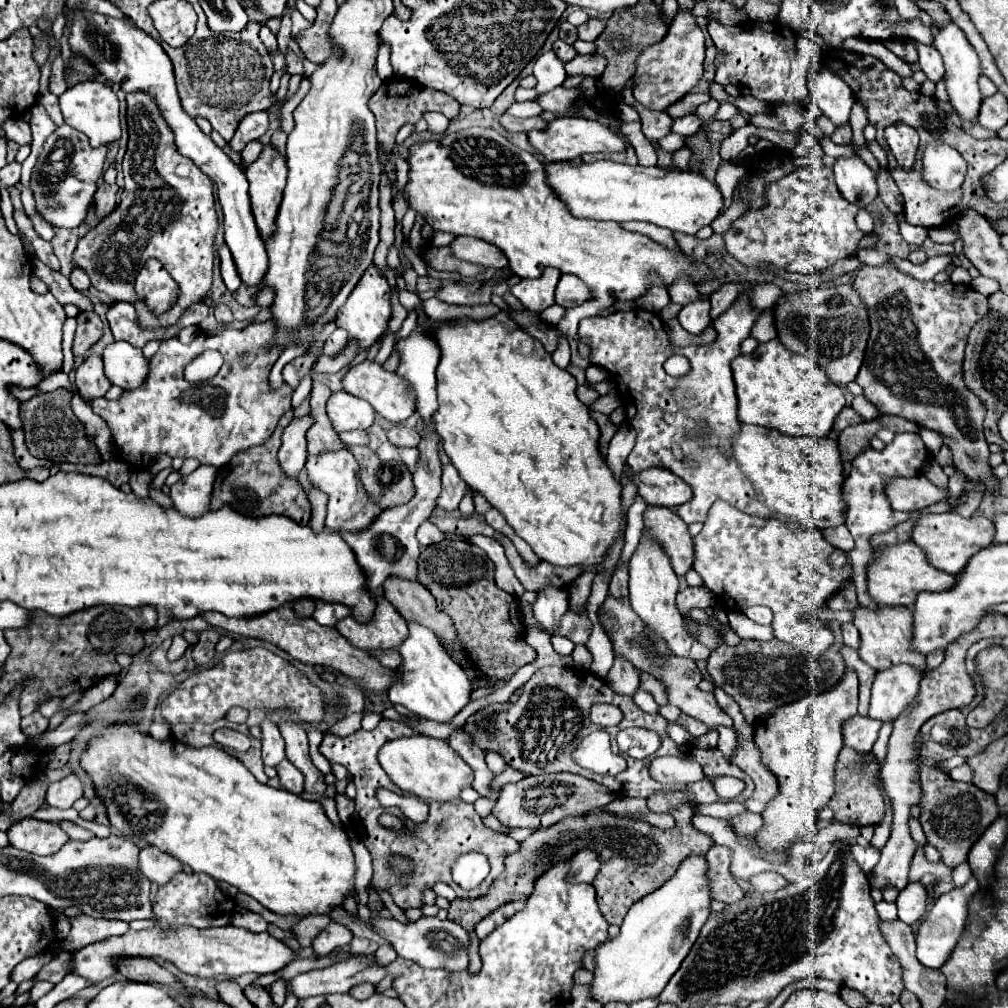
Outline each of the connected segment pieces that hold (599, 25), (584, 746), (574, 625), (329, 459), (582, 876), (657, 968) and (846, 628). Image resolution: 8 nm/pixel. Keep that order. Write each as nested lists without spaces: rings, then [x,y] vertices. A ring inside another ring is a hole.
[[[591,18],[587,24],[583,24],[583,26],[577,28],[577,36],[579,36],[581,40],[593,42],[593,40],[597,40],[597,36],[599,36],[603,30],[605,30],[605,22]]]
[[[595,730],[591,736],[585,736],[573,752],[573,762],[597,774],[619,774],[627,768],[625,758],[611,752],[605,730]]]
[[[567,612],[561,620],[559,620],[559,628],[555,628],[555,634],[569,638],[575,644],[585,644],[589,634],[591,634],[591,622],[587,618],[587,612],[583,614],[575,614],[575,612]]]
[[[349,450],[325,452],[323,456],[309,456],[305,466],[309,472],[311,484],[321,488],[329,496],[325,528],[345,530],[345,532],[361,532],[363,528],[369,528],[369,522],[375,520],[375,516],[379,516],[379,512],[383,512],[383,508],[379,508],[375,504],[375,500],[367,498],[367,492],[359,480],[359,464]]]
[[[581,850],[579,854],[575,854],[575,858],[571,858],[571,868],[569,868],[569,876],[567,880],[571,880],[571,884],[591,884],[595,874],[599,872],[599,856],[595,852]]]
[[[689,856],[663,888],[643,896],[643,900],[637,900],[629,908],[621,932],[595,950],[595,972],[593,982],[589,984],[595,1002],[631,1004],[645,998],[657,998],[663,992],[711,914],[707,870],[709,864],[705,858]]]
[[[843,624],[843,640],[845,640],[845,646],[849,648],[859,648],[859,632],[853,624]]]

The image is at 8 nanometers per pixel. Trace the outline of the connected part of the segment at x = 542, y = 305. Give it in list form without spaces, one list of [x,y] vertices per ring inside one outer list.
[[[547,268],[541,278],[521,280],[517,286],[511,288],[511,292],[517,296],[517,300],[523,304],[527,312],[541,314],[545,308],[555,304],[555,286],[559,278],[561,278],[559,270]]]

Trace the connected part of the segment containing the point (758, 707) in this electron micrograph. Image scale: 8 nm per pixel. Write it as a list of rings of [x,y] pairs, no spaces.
[[[841,634],[837,636],[837,642],[825,650],[821,656],[811,656],[807,652],[797,650],[795,646],[781,642],[777,638],[769,642],[757,642],[757,640],[743,640],[739,646],[727,646],[725,642],[711,652],[707,660],[707,672],[713,678],[713,684],[723,688],[729,696],[735,698],[735,702],[741,706],[741,712],[749,726],[753,722],[767,714],[773,708],[779,708],[783,704],[791,704],[795,700],[801,700],[803,696],[815,696],[819,692],[827,692],[827,688],[833,688],[845,672],[845,662],[841,656]]]

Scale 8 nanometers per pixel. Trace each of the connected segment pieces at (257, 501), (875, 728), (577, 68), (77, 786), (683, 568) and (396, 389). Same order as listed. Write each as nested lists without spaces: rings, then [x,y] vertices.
[[[287,410],[281,416],[271,440],[267,440],[261,446],[237,452],[229,464],[217,470],[217,478],[215,478],[215,486],[211,494],[211,510],[219,510],[227,502],[233,510],[245,516],[259,518],[259,516],[269,516],[269,514],[281,514],[281,516],[289,516],[291,520],[299,524],[309,524],[311,504],[307,500],[307,494],[297,482],[297,478],[291,480],[279,468],[279,460],[277,460],[277,450],[281,446],[281,434],[291,420],[293,420],[293,410]]]
[[[853,716],[845,722],[843,726],[843,736],[845,736],[845,746],[855,748],[857,752],[865,754],[873,748],[877,736],[879,736],[881,722],[871,720],[869,716]]]
[[[577,54],[571,62],[565,64],[565,70],[569,76],[583,74],[583,76],[591,76],[591,78],[601,78],[605,66],[607,66],[607,60],[603,56]]]
[[[71,774],[71,776],[67,776],[67,778],[63,778],[63,780],[49,786],[47,804],[65,810],[65,808],[71,808],[73,802],[81,796],[83,796],[83,784],[77,776]]]
[[[649,506],[643,514],[645,528],[655,540],[659,540],[671,558],[677,576],[685,576],[693,568],[695,544],[687,530],[687,524],[669,508]]]
[[[365,360],[365,362],[353,366],[351,370],[347,370],[347,374],[343,378],[343,386],[349,394],[367,400],[379,416],[383,416],[385,420],[389,420],[393,424],[405,422],[415,412],[415,392],[411,392],[411,386],[405,380],[401,380],[401,376],[397,376],[395,372],[387,372],[377,362]]]

